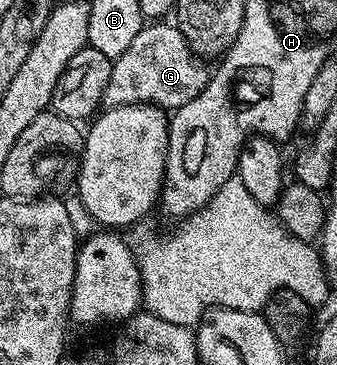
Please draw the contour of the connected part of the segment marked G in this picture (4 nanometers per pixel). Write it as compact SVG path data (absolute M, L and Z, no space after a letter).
M146 23L141 32L135 34L135 42L113 61L111 82L107 82L107 90L103 90L101 103L105 108L153 104L166 110L179 109L207 86L211 68L205 64L208 63L187 46L187 38L183 38L176 23Z

